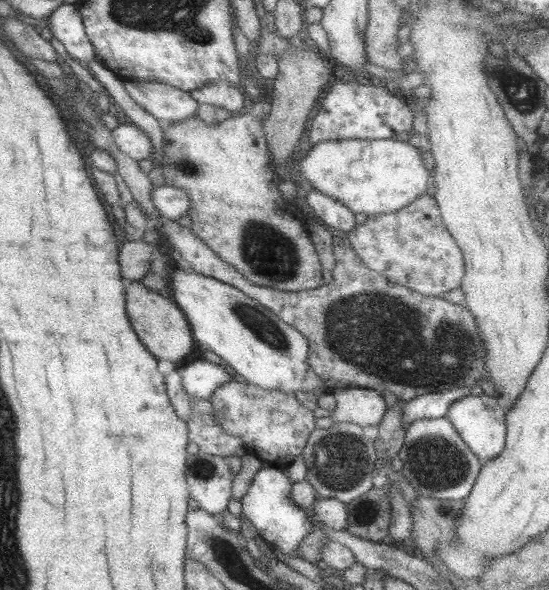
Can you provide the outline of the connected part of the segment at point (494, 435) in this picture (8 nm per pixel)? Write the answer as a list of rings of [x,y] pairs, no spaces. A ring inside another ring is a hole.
[[[470,394],[453,400],[445,410],[445,417],[482,464],[484,461],[493,459],[493,456],[504,448],[505,411],[506,408],[501,402],[496,401],[496,397]]]

